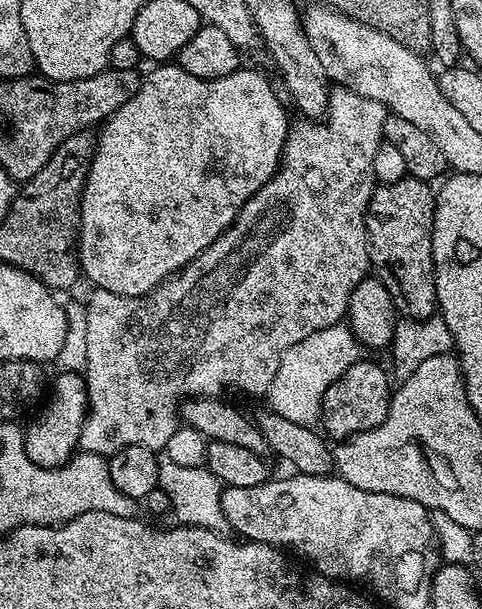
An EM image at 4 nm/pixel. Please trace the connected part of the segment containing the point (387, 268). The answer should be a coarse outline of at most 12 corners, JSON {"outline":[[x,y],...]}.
{"outline":[[379,184],[366,208],[373,276],[411,321],[438,308],[436,193]]}

